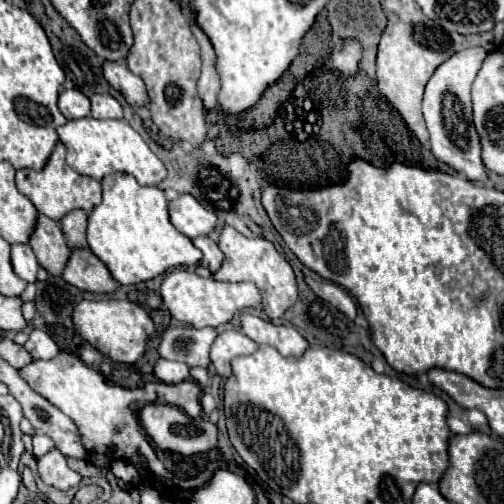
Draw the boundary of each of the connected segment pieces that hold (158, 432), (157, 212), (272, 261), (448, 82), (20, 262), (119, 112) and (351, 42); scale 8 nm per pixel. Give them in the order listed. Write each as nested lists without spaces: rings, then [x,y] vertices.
[[[149,403],[141,409],[139,413],[141,425],[145,427],[147,435],[153,439],[153,443],[159,449],[169,449],[181,455],[195,455],[195,453],[203,453],[215,447],[217,443],[217,427],[205,419],[191,419],[187,417],[181,409],[173,407],[173,405],[157,405],[157,403]]]
[[[111,173],[101,179],[103,199],[89,213],[87,243],[89,249],[107,265],[113,279],[121,285],[149,281],[169,267],[193,267],[203,253],[189,237],[179,233],[167,213],[167,199],[159,187],[143,187],[127,173]]]
[[[225,225],[219,237],[219,249],[223,251],[225,259],[219,267],[219,271],[213,271],[211,277],[215,281],[251,281],[259,287],[261,291],[261,305],[263,305],[263,313],[269,319],[279,319],[295,301],[297,301],[297,281],[295,281],[295,273],[291,269],[291,265],[277,253],[277,249],[267,241],[267,239],[249,239],[245,235],[241,235],[239,231],[235,231],[233,227]]]
[[[471,47],[465,51],[459,51],[451,55],[447,61],[443,61],[435,73],[431,75],[425,95],[423,95],[423,117],[431,135],[431,151],[433,155],[449,165],[451,169],[463,173],[469,181],[487,181],[487,171],[481,159],[481,143],[479,135],[473,125],[473,113],[471,113],[471,83],[481,69],[483,59],[487,57],[487,51],[483,47]]]
[[[15,243],[11,245],[11,265],[13,271],[17,271],[17,275],[29,283],[35,283],[35,275],[39,269],[39,263],[35,259],[35,253],[29,245],[23,243]]]
[[[111,95],[91,97],[91,117],[95,119],[123,119],[123,109]]]
[[[345,39],[345,47],[341,51],[333,51],[331,63],[345,75],[353,75],[359,71],[361,61],[361,45],[355,39]]]

